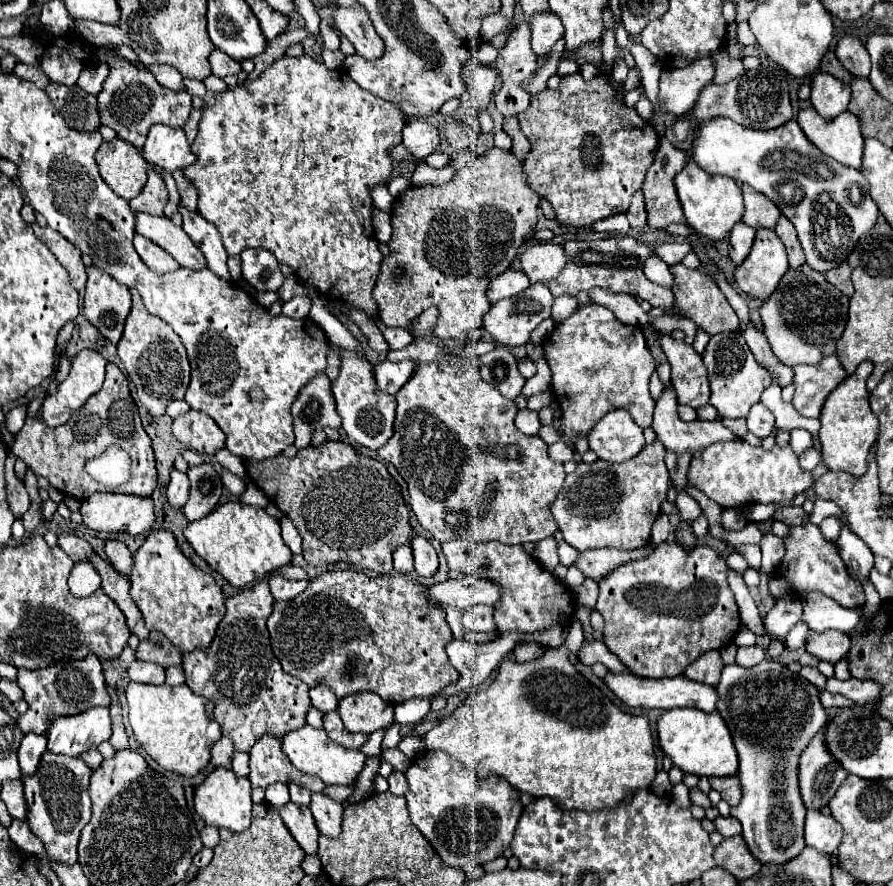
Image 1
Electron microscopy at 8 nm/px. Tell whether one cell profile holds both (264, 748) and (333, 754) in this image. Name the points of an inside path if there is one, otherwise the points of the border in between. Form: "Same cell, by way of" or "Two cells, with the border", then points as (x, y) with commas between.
Two cells, with the border (280, 738), (281, 749), (289, 758), (289, 761), (299, 771), (316, 776), (316, 778), (325, 782), (328, 786)

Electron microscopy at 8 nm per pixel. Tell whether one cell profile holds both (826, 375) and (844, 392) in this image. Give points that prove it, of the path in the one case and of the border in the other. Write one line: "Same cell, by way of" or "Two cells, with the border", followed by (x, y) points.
Two cells, with the border (819, 418), (829, 393), (832, 393), (833, 389), (848, 375)

